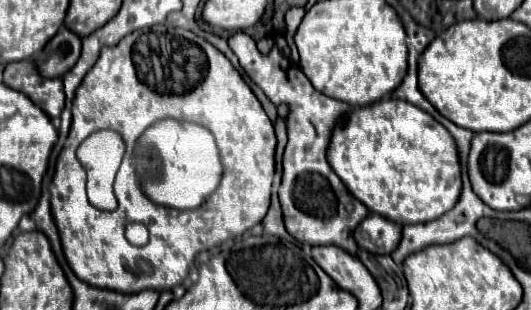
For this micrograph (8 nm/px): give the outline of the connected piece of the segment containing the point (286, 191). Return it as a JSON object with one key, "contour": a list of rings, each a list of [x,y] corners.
{"contour":[[[235,32],[229,38],[229,48],[235,52],[239,64],[249,74],[249,78],[265,92],[265,96],[275,106],[289,106],[289,114],[285,118],[289,140],[283,154],[283,180],[279,186],[279,202],[287,232],[295,240],[309,246],[333,244],[349,254],[355,254],[355,240],[351,230],[355,230],[355,226],[365,216],[369,216],[369,210],[359,200],[353,200],[347,194],[343,182],[337,178],[335,172],[331,172],[325,158],[331,128],[335,120],[349,110],[349,106],[317,92],[307,76],[293,62],[281,62],[277,58],[275,46],[267,54],[261,54],[249,34]]]}

